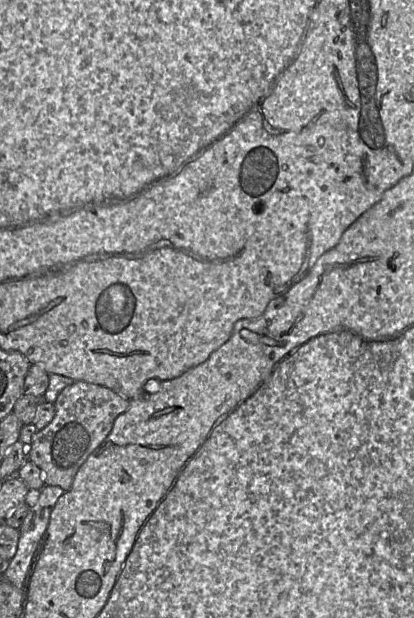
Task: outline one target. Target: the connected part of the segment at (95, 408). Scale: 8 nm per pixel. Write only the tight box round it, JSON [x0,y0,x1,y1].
[27,381,129,491]

